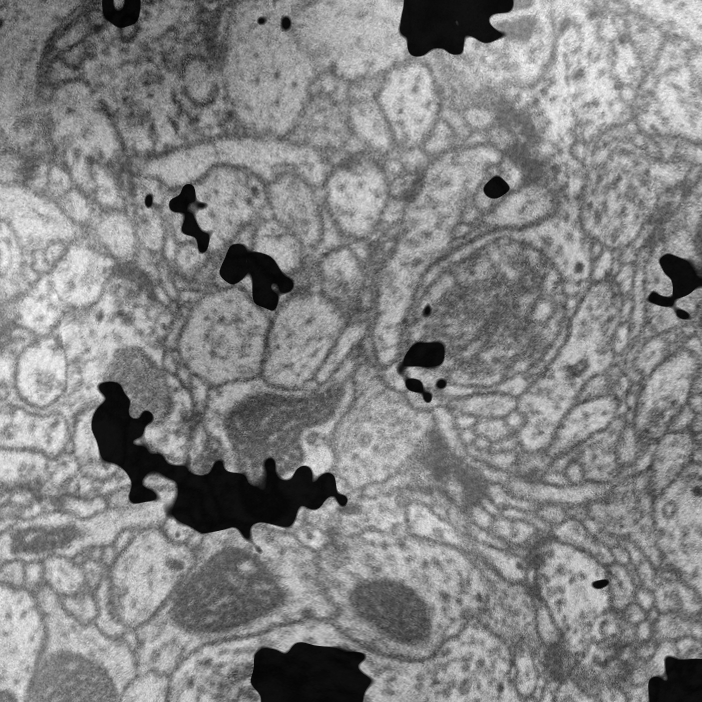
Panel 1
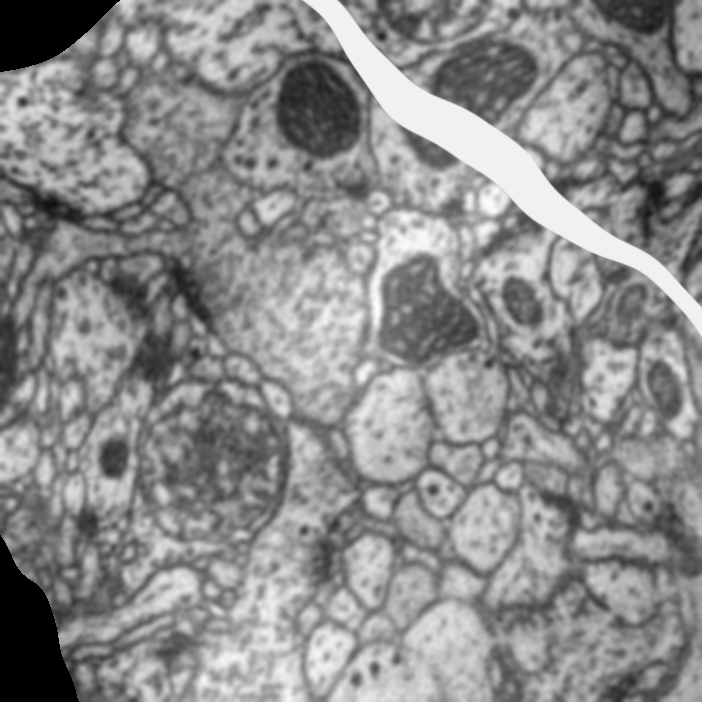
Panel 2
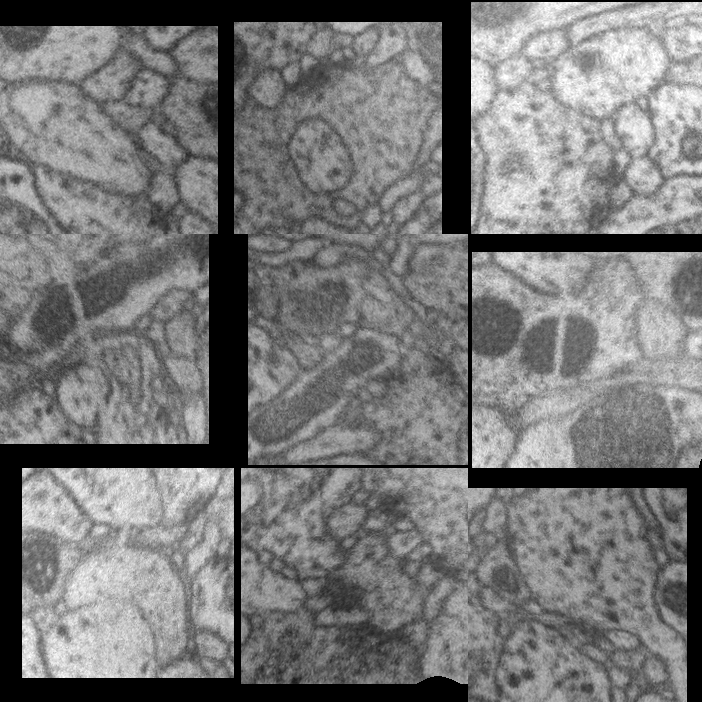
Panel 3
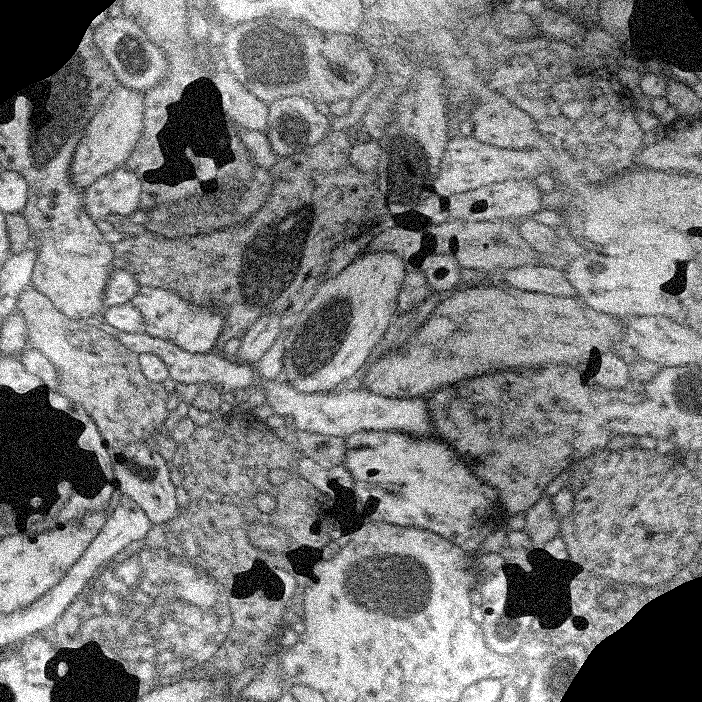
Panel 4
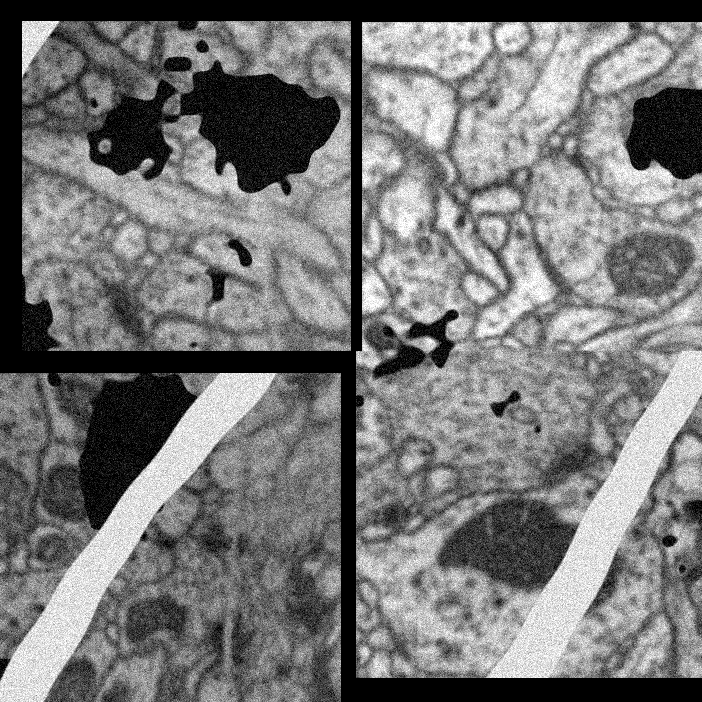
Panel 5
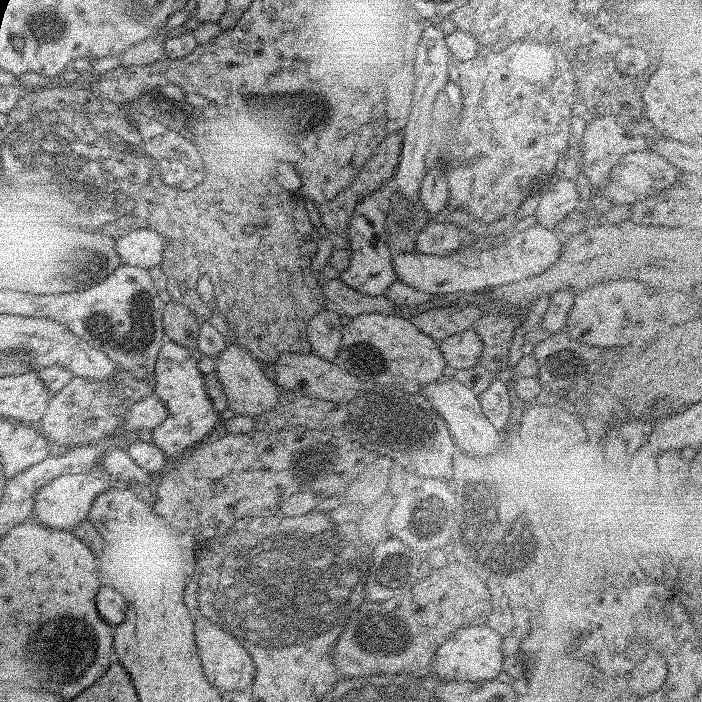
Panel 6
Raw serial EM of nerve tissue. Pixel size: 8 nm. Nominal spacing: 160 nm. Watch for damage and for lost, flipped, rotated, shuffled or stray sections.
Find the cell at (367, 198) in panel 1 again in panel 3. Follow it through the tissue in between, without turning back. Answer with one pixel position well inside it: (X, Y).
(209, 187)

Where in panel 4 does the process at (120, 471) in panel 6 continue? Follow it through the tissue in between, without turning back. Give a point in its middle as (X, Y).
(122, 286)

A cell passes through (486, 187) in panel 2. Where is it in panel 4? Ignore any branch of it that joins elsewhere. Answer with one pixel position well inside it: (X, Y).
(126, 318)

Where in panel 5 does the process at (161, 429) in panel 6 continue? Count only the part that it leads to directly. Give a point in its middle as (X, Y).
(532, 288)

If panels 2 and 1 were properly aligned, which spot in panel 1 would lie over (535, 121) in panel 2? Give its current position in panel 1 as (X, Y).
(166, 562)

